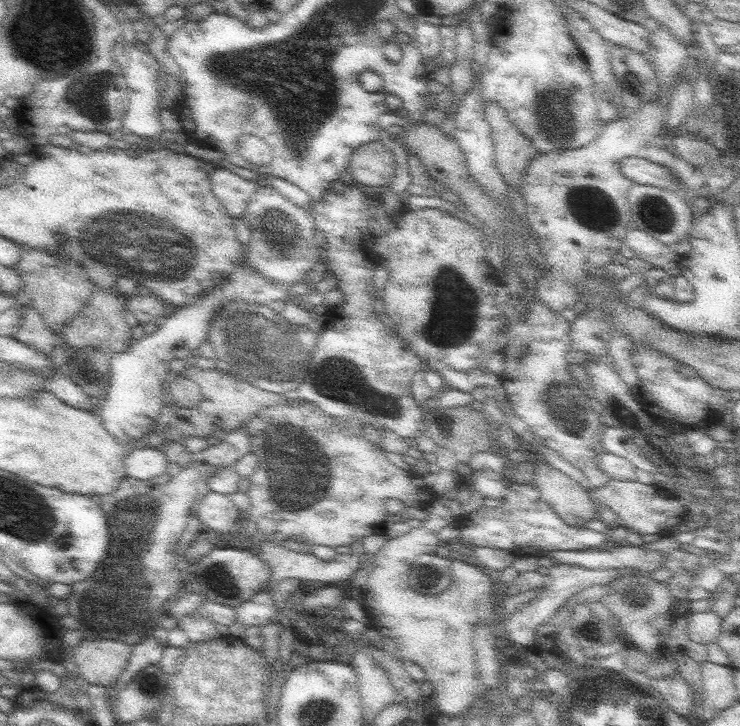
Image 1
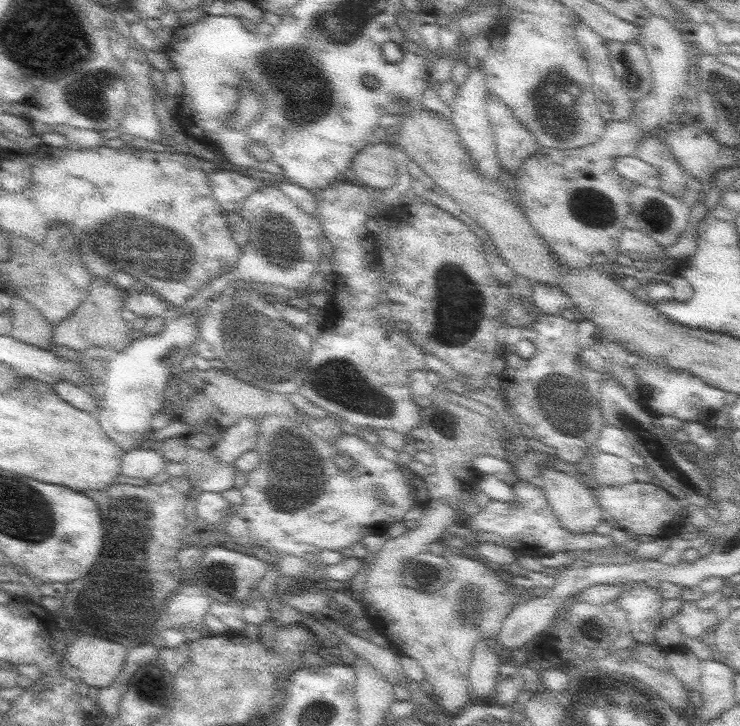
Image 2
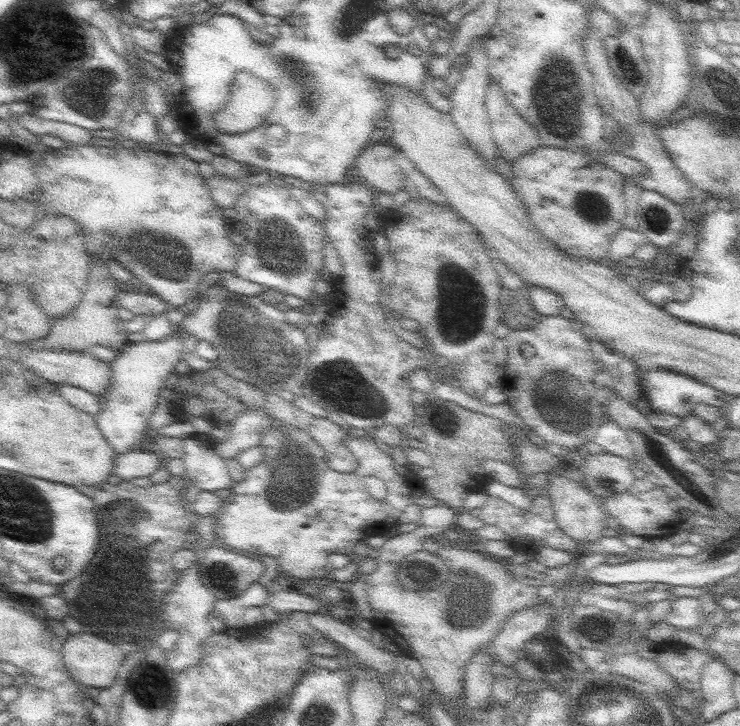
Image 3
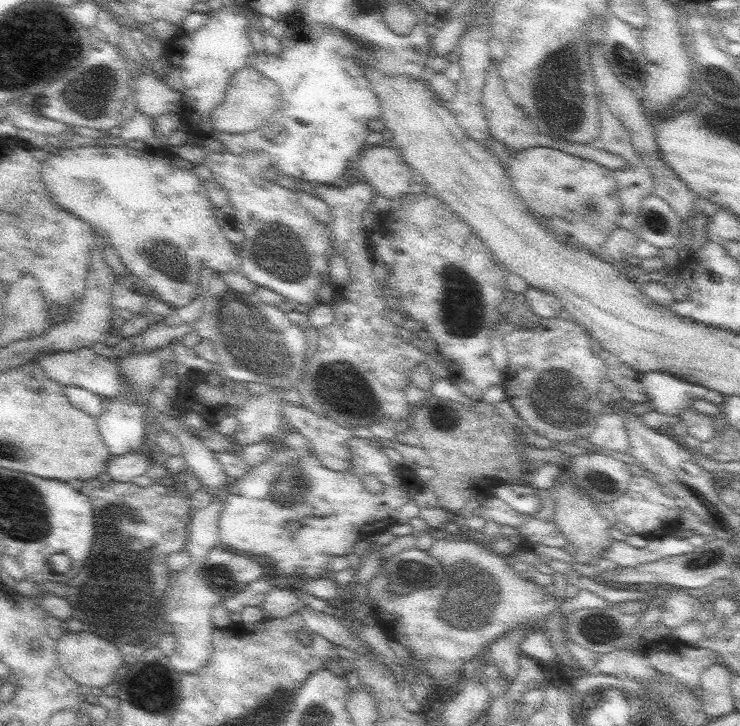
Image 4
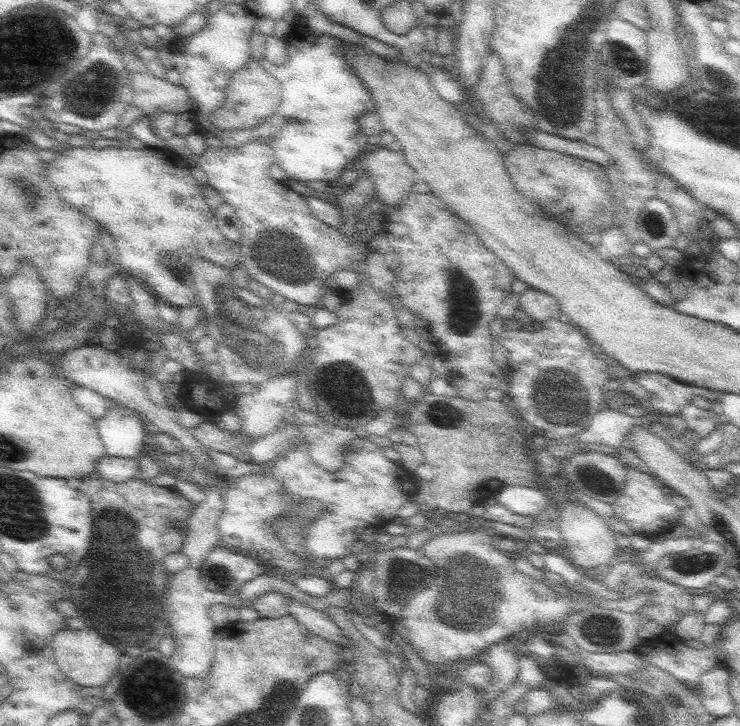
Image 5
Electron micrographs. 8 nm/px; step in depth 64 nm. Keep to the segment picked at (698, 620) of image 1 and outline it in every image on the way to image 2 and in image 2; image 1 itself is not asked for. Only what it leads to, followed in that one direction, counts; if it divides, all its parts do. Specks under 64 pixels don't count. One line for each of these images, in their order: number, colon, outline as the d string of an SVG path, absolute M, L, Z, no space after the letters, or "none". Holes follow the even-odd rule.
2: M683 602L677 616L673 616L673 622L679 626L681 634L693 640L703 638L707 630L717 630L717 618L709 610L699 610L695 606L697 602Z

